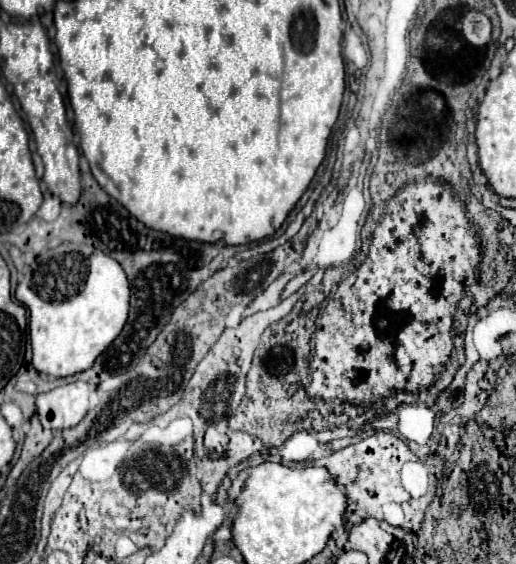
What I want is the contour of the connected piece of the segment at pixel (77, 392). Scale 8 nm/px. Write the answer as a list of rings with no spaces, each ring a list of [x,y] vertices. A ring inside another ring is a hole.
[[[72,381],[38,395],[36,413],[46,429],[76,427],[90,411],[90,389],[84,381]]]

